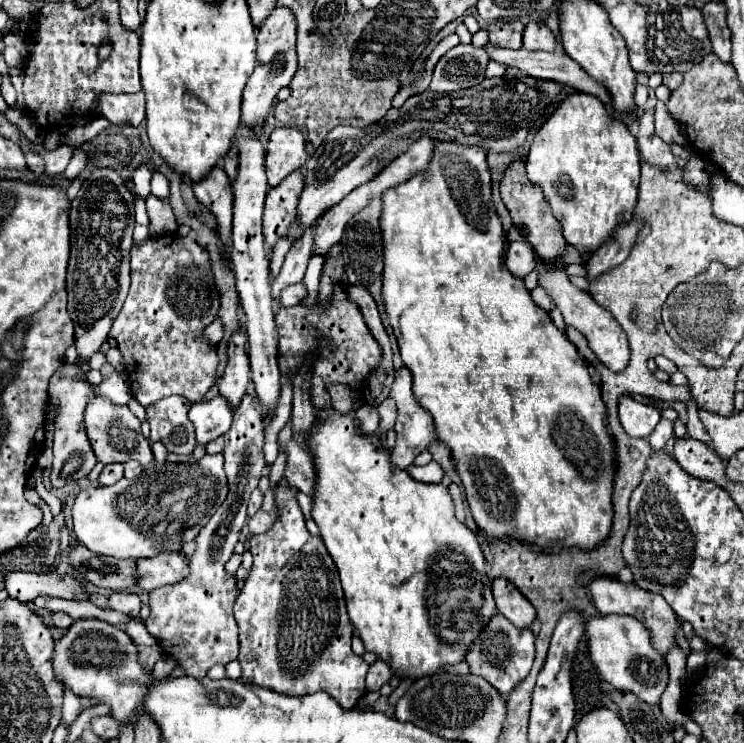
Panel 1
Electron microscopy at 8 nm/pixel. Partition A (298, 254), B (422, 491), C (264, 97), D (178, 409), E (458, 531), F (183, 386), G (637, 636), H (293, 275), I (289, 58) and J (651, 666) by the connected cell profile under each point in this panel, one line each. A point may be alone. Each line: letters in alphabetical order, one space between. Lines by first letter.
A H
B E
C I
D
F
G J

